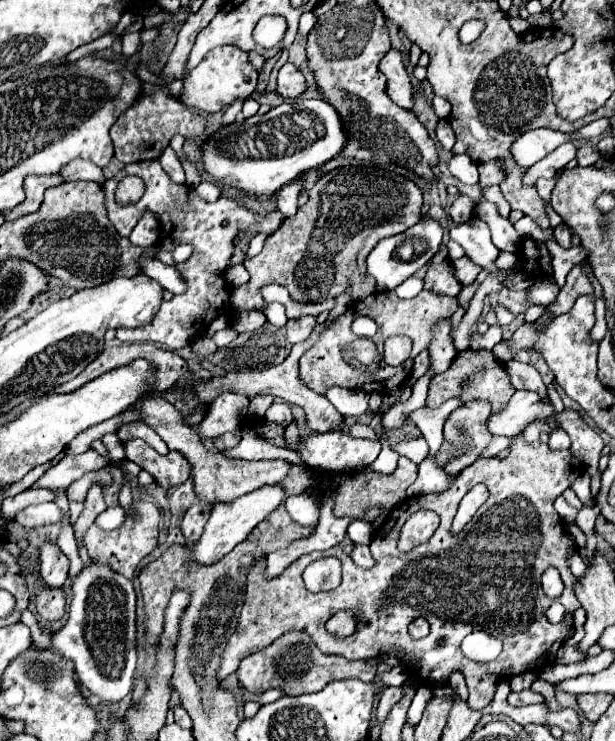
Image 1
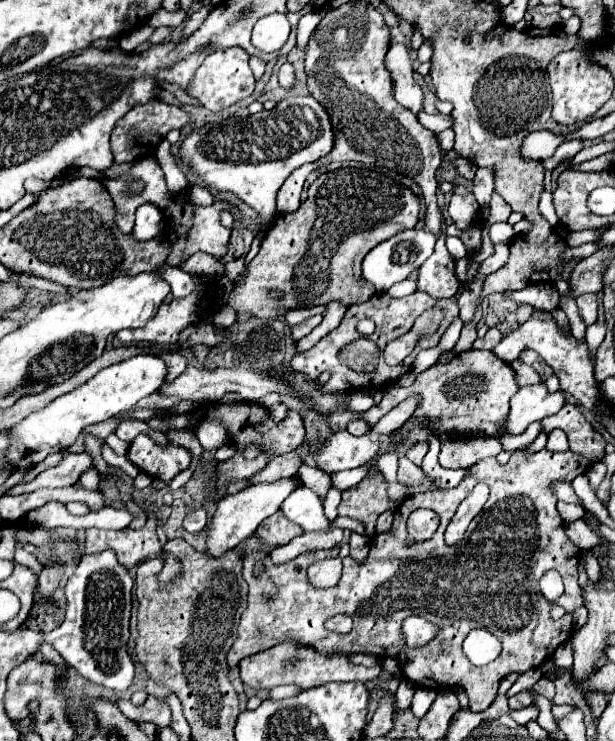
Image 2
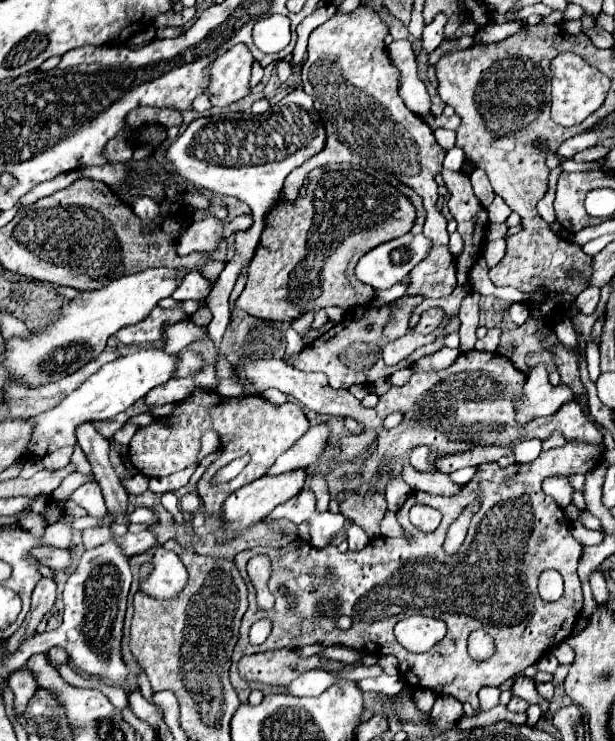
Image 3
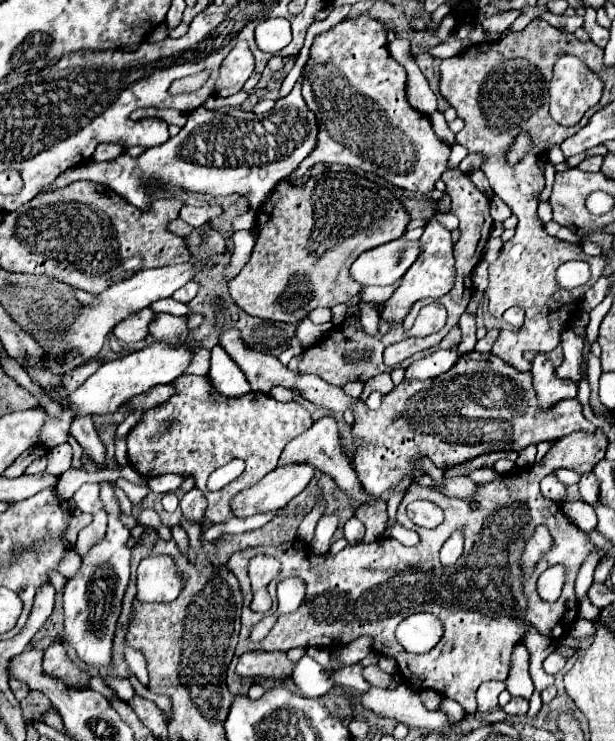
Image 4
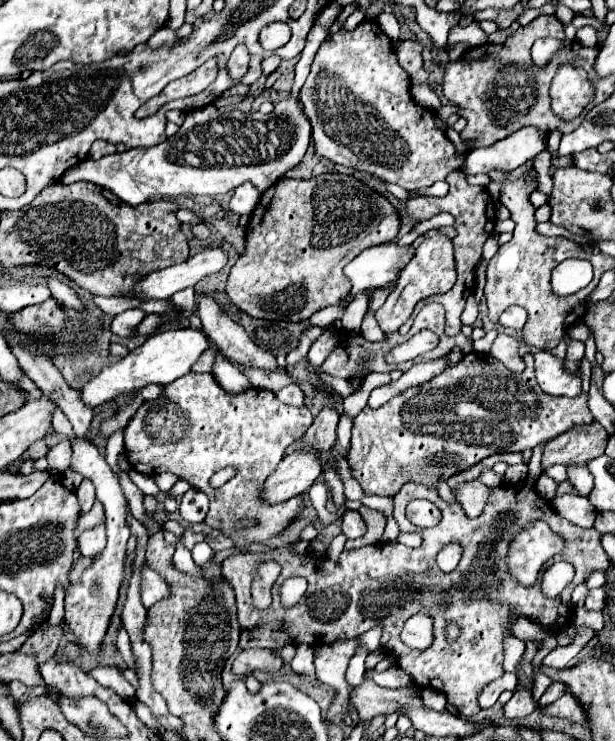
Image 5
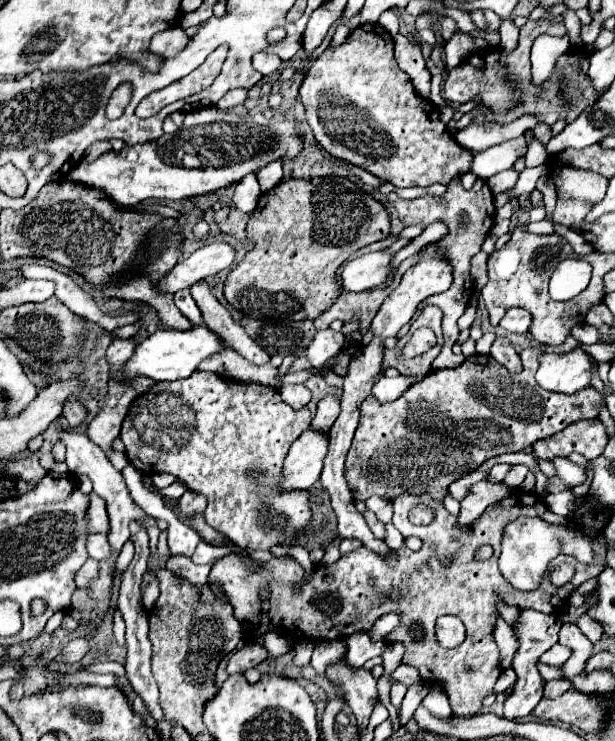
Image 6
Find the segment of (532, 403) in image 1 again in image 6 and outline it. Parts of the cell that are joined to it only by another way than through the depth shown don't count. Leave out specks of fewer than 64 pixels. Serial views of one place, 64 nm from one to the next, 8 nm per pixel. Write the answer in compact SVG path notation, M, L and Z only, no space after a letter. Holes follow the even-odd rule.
M576 346L568 354L542 354L536 380L546 390L572 394L586 388L596 370L598 362L590 360L582 346Z

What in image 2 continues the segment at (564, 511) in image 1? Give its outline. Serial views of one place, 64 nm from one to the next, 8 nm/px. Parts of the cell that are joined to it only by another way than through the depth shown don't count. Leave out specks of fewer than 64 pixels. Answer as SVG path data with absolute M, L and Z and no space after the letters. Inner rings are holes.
M558 502L558 512L560 512L560 516L564 516L564 522L580 520L586 514L580 504L564 504L564 502Z

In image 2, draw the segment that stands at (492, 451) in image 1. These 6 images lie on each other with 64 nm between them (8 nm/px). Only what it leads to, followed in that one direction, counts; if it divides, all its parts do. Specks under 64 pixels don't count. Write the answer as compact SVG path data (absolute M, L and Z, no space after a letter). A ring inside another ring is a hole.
M540 422L530 424L527 429L519 435L506 435L500 438L500 443L505 451L513 452L519 448L528 446L542 431Z

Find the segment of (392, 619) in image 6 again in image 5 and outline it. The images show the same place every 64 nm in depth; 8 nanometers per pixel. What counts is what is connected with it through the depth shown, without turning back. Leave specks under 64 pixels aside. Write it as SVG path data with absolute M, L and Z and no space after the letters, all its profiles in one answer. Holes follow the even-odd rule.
M384 626L370 628L368 632L364 632L364 634L360 636L362 644L364 644L370 652L374 652L374 650L378 650L378 648L380 648L380 636L382 636L382 630L384 630Z

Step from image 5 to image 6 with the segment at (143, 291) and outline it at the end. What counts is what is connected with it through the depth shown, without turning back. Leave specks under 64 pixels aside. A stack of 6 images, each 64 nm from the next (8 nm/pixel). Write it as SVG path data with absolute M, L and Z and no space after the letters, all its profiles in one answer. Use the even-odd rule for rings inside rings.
M224 240L210 242L190 254L186 260L176 264L168 276L160 282L160 290L164 292L178 292L182 288L188 288L190 284L204 280L208 276L214 276L226 268L232 266L236 258L236 248Z

